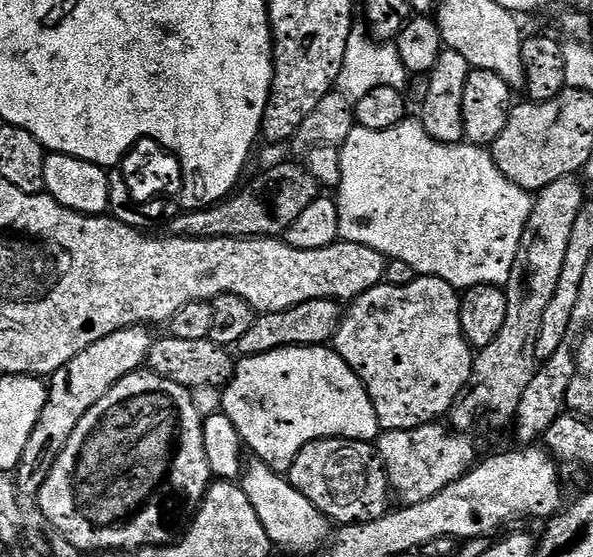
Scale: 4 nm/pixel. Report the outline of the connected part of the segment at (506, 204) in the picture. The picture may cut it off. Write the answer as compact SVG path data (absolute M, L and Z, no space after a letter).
M408 120L397 124L393 128L385 128L384 130L374 130L373 128L365 128L364 126L356 125L349 132L349 136L341 144L341 184L337 191L337 205L339 207L339 237L344 242L352 242L353 244L365 244L365 248L373 248L377 252L381 252L384 258L388 260L405 261L410 268L415 270L416 275L426 276L428 278L440 278L455 287L456 290L462 292L473 288L474 286L498 286L500 288L506 287L509 276L513 272L513 260L517 260L517 248L521 248L521 236L525 232L525 224L531 215L531 203L533 201L532 195L528 191L522 190L517 184L513 184L503 173L497 168L497 164L491 158L490 149L481 146L472 146L470 144L456 144L454 146L447 146L444 142L433 140L433 136L429 136L429 132L425 132L422 121Z

